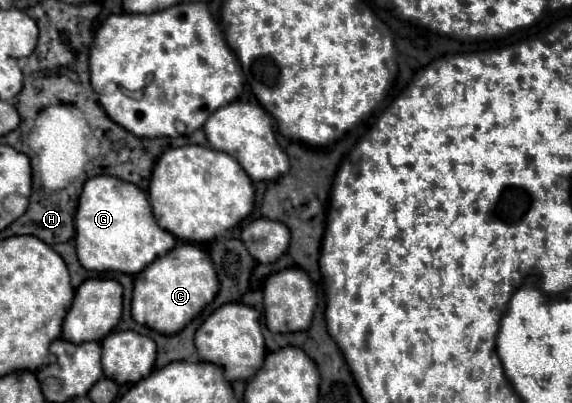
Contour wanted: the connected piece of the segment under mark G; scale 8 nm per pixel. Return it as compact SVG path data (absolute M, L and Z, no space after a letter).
M91 177L85 181L75 215L75 247L85 269L135 275L153 259L171 251L175 243L169 231L157 227L143 189L117 177Z

